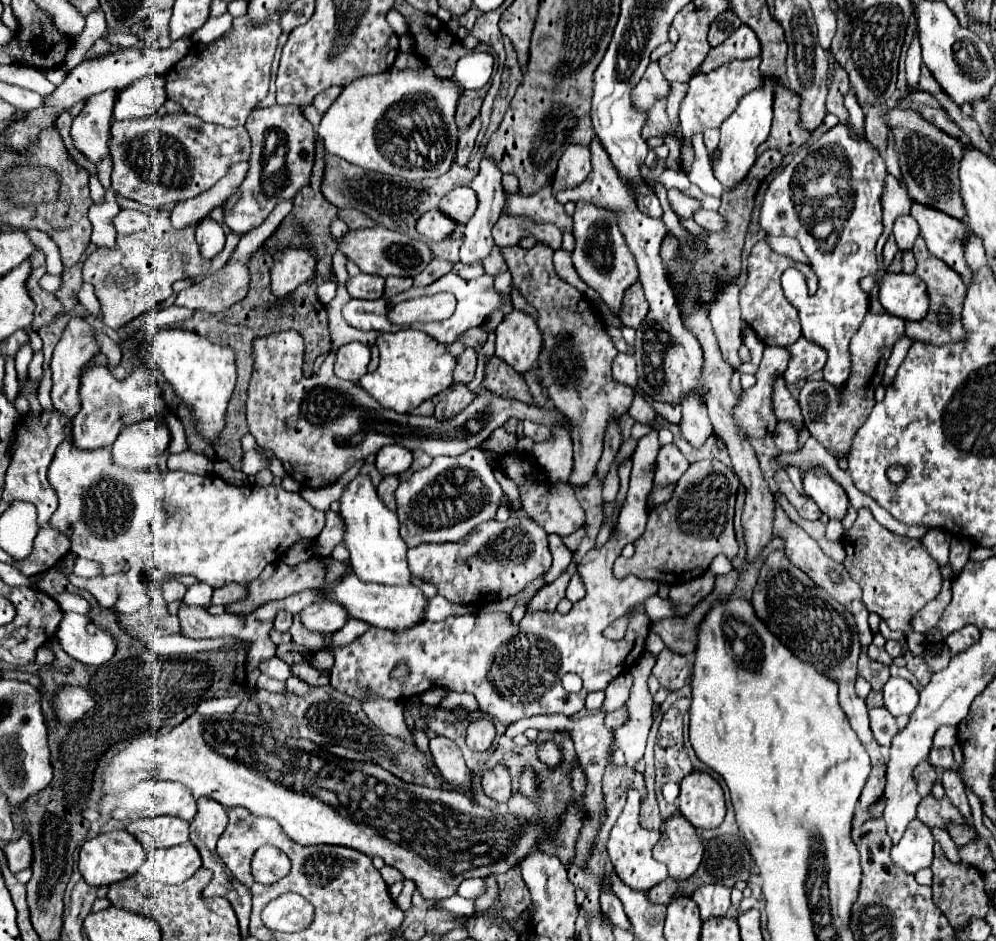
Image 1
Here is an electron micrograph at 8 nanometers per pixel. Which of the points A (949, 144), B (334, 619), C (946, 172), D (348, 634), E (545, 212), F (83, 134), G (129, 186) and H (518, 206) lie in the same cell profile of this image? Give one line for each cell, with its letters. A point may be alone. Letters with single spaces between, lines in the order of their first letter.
A C
B
D
E H
F
G

